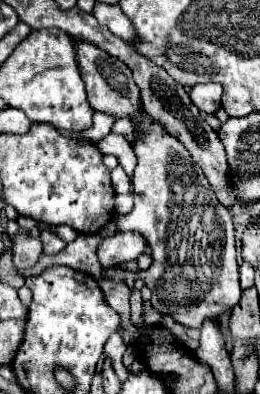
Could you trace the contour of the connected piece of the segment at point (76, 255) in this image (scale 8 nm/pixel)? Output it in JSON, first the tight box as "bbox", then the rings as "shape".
{"bbox":[18,219,114,295],"shape":[[[114,219],[106,225],[106,229],[102,229],[100,233],[92,233],[92,235],[78,235],[72,243],[66,245],[66,249],[58,255],[40,255],[40,259],[36,261],[36,265],[18,271],[18,275],[22,275],[24,279],[28,277],[36,277],[40,275],[44,269],[52,267],[52,265],[66,265],[74,271],[84,271],[90,277],[94,277],[100,283],[100,289],[104,295],[108,295],[114,287],[114,281],[106,279],[102,273],[102,265],[98,265],[98,257],[96,257],[96,247],[98,241],[102,241],[102,237],[114,235]]]}

